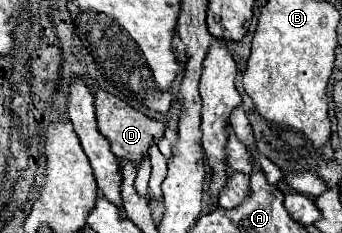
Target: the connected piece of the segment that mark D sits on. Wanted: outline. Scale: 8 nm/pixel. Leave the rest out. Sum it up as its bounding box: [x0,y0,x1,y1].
[95,90,165,168]

